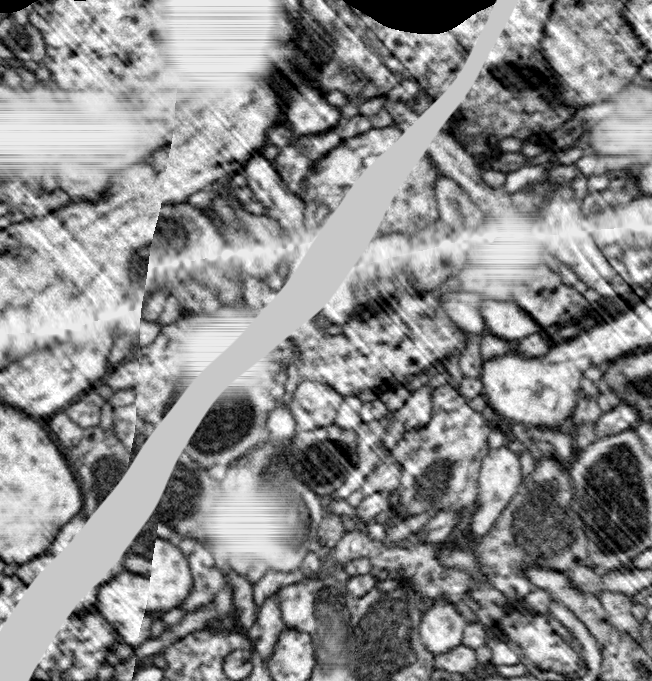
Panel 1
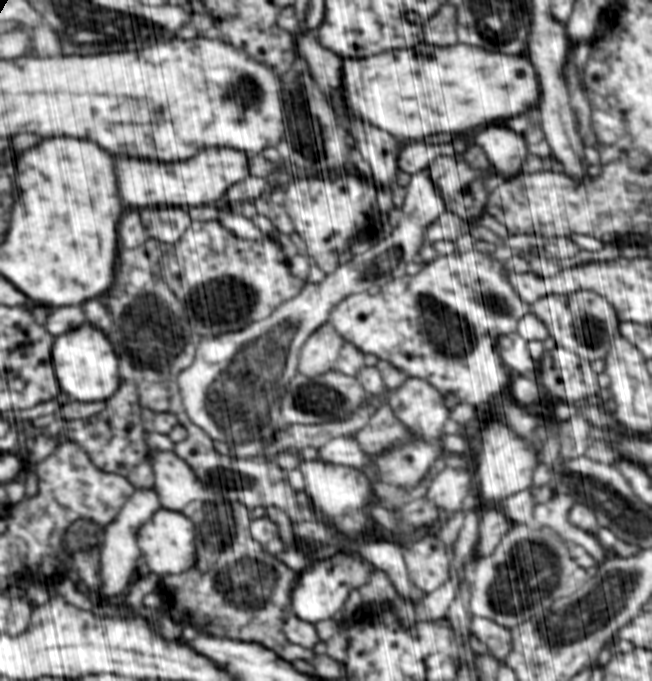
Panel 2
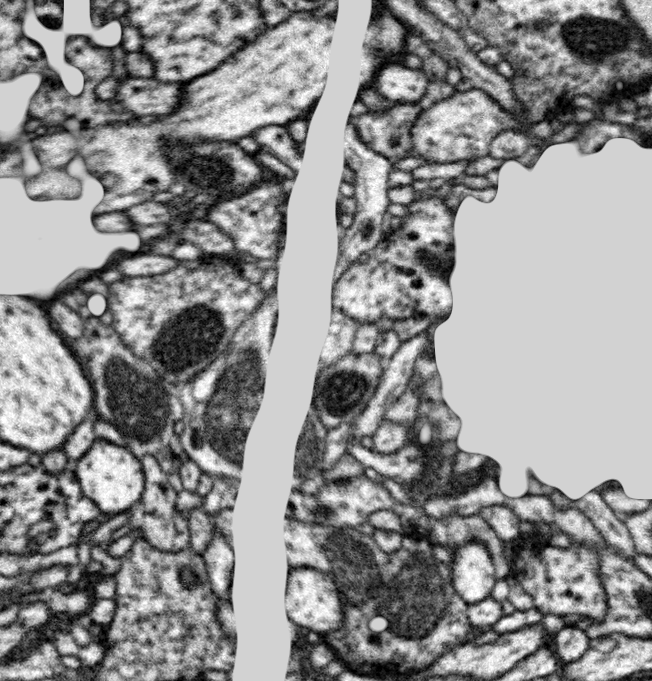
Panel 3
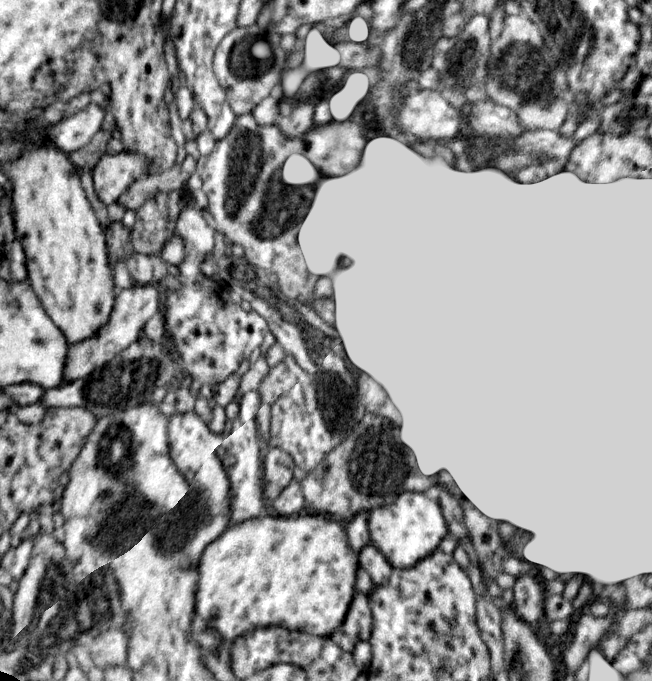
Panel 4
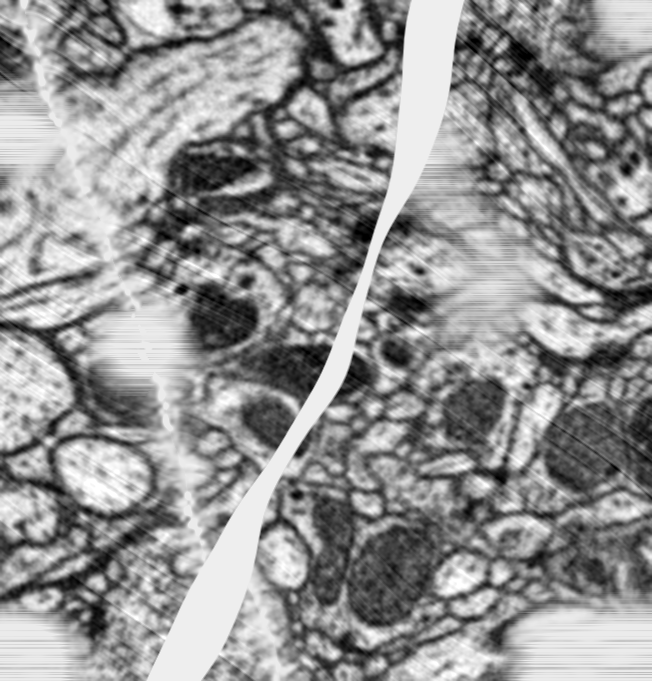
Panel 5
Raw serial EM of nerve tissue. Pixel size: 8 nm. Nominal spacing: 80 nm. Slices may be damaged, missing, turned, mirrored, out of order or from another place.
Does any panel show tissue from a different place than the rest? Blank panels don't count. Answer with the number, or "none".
none

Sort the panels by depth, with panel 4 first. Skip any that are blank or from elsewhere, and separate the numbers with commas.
4, 2, 3, 1, 5

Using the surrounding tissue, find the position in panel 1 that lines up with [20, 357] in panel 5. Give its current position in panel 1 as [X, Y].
[19, 450]

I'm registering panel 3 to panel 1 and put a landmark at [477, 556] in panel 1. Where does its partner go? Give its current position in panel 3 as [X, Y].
[490, 499]

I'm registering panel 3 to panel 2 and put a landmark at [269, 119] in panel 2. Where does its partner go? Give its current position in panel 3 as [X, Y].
[142, 171]

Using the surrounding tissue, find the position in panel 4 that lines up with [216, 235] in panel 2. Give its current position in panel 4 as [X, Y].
[278, 415]

